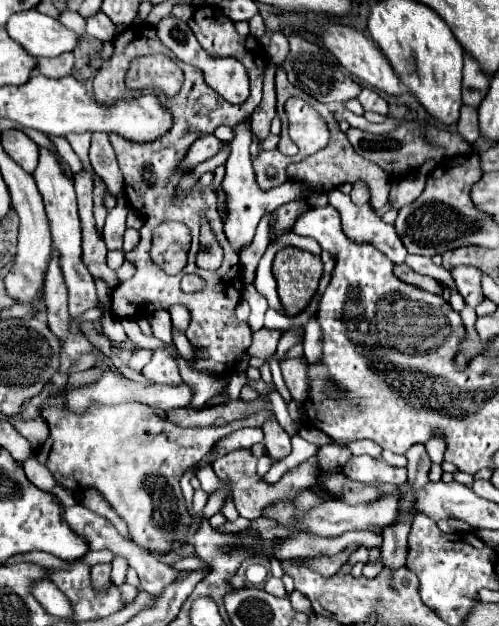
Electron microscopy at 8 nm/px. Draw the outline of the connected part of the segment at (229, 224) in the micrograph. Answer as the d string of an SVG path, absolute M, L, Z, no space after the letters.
M244 121L240 125L234 127L234 141L230 143L230 157L226 161L226 177L222 181L222 191L226 195L226 215L224 215L224 233L228 237L228 241L232 243L232 247L236 251L240 251L242 245L246 245L248 241L254 239L256 227L260 223L260 219L264 217L264 213L272 213L276 211L280 205L296 201L296 199L306 199L308 197L308 187L304 187L300 181L288 181L280 187L276 187L276 193L266 193L256 185L254 179L254 171L252 171L252 163L250 163L250 143L252 143L252 131L250 131L250 121Z

